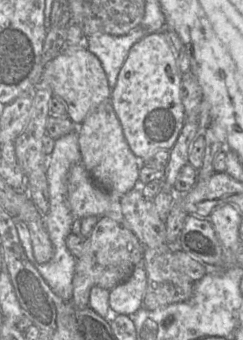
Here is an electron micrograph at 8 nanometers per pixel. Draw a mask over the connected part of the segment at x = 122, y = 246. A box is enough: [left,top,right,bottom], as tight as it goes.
[72,216,144,308]

